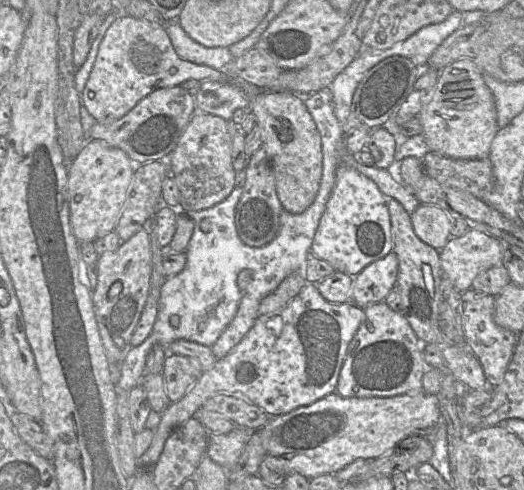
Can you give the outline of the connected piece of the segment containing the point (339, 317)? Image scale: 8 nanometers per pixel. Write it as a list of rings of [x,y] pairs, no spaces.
[[[307,283],[299,294],[282,309],[258,316],[242,340],[225,357],[217,359],[209,371],[201,373],[198,381],[179,401],[171,403],[163,411],[150,446],[137,459],[137,470],[152,469],[174,429],[193,418],[201,406],[215,395],[228,394],[243,397],[261,408],[270,417],[276,417],[299,407],[311,405],[334,393],[349,344],[364,320],[364,308],[353,301],[330,303],[321,296],[316,284]]]

